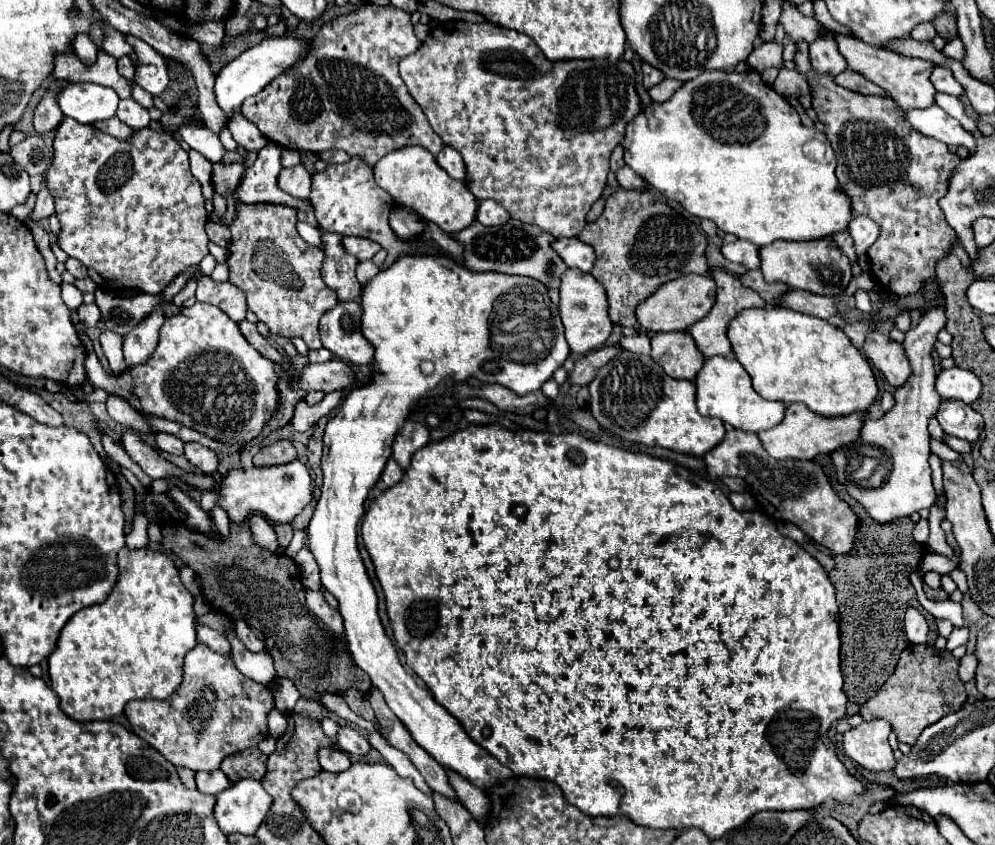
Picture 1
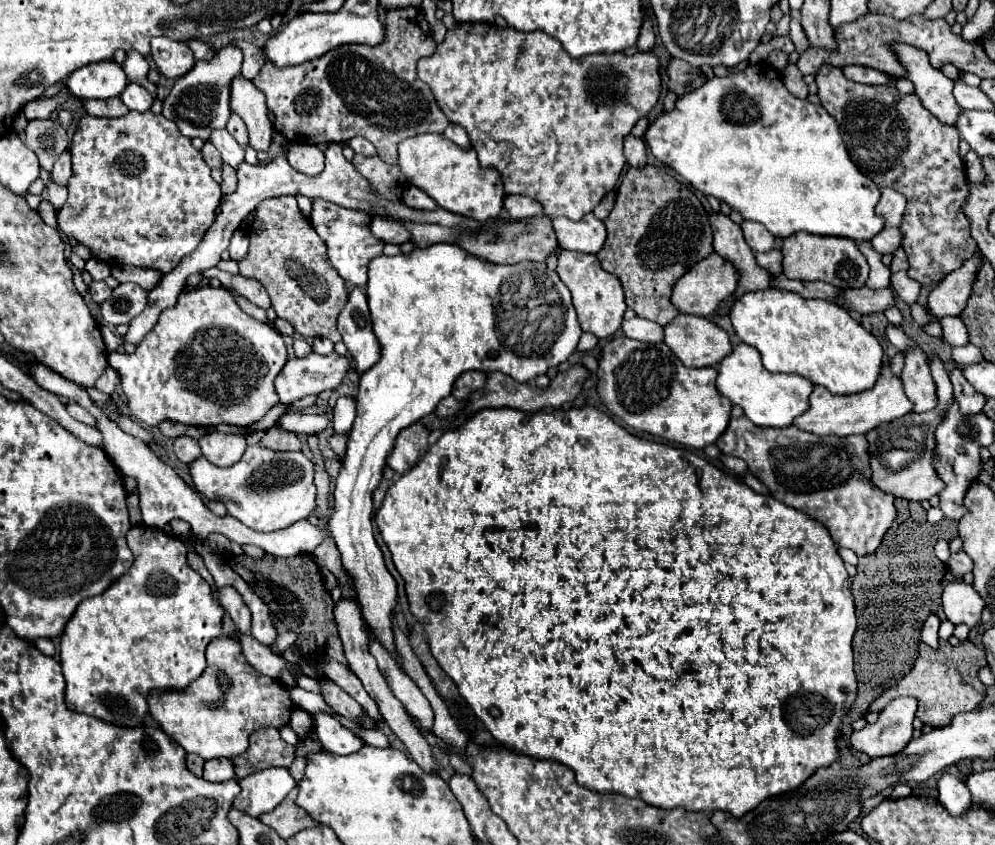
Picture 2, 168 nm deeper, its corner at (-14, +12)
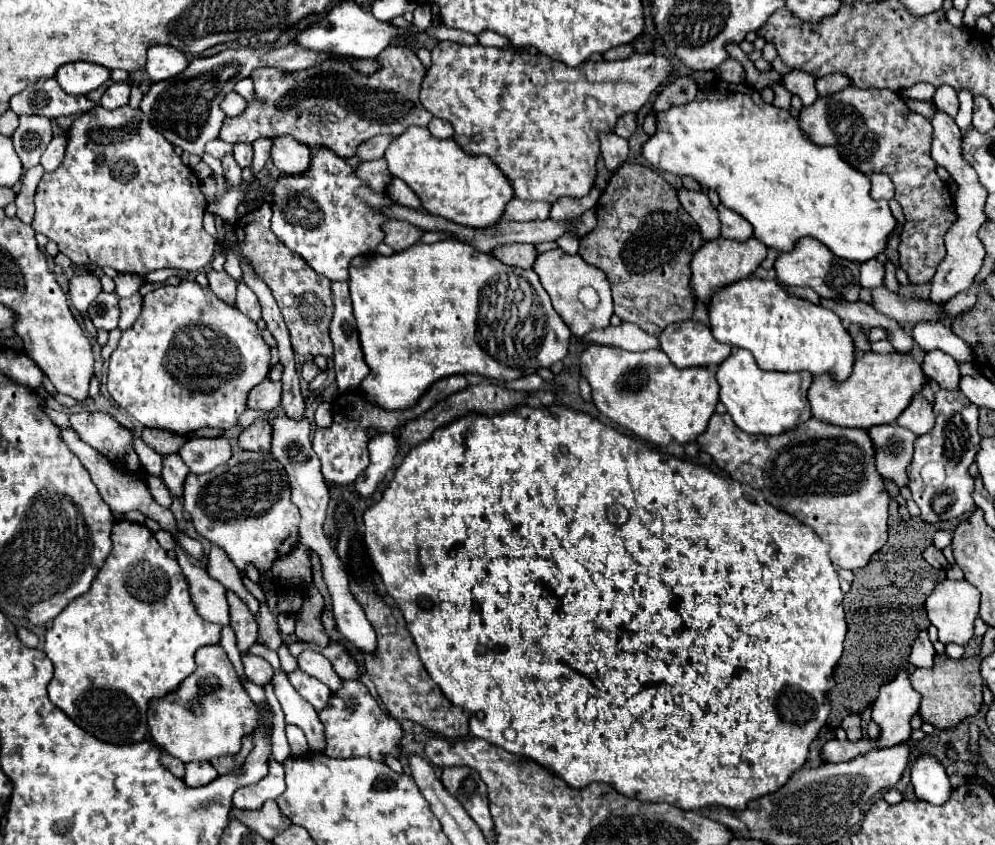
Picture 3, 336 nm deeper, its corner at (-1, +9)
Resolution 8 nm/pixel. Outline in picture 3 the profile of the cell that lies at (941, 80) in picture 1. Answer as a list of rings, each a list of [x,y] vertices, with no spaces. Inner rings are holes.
[[[962,90],[962,94],[958,94],[958,98],[960,98],[960,112],[954,120],[960,126],[960,130],[964,130],[972,122],[972,100],[974,100],[974,96],[970,96],[968,90]]]

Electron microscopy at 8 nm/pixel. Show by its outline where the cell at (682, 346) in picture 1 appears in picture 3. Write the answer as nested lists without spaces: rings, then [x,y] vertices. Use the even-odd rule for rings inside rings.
[[[684,320],[666,326],[658,340],[660,348],[678,368],[712,368],[718,366],[732,352],[732,346],[714,340],[710,328],[696,320]]]

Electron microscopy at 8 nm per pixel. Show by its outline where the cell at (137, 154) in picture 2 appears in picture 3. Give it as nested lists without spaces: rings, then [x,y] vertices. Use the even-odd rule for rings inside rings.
[[[96,106],[76,118],[68,130],[64,162],[56,172],[42,176],[34,200],[36,216],[32,228],[54,240],[74,266],[110,266],[122,274],[144,276],[160,268],[200,272],[214,258],[216,238],[202,228],[208,202],[202,196],[198,176],[174,154],[174,146],[152,128],[146,114],[130,106],[116,110]]]

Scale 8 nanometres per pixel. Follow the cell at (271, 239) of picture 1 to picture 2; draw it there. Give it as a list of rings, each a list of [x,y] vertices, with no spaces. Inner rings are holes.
[[[295,197],[261,201],[255,209],[249,239],[251,247],[247,257],[239,261],[239,273],[257,279],[267,289],[277,317],[289,321],[303,337],[325,337],[339,343],[337,317],[347,301],[347,287],[327,261],[323,239],[307,225]]]

